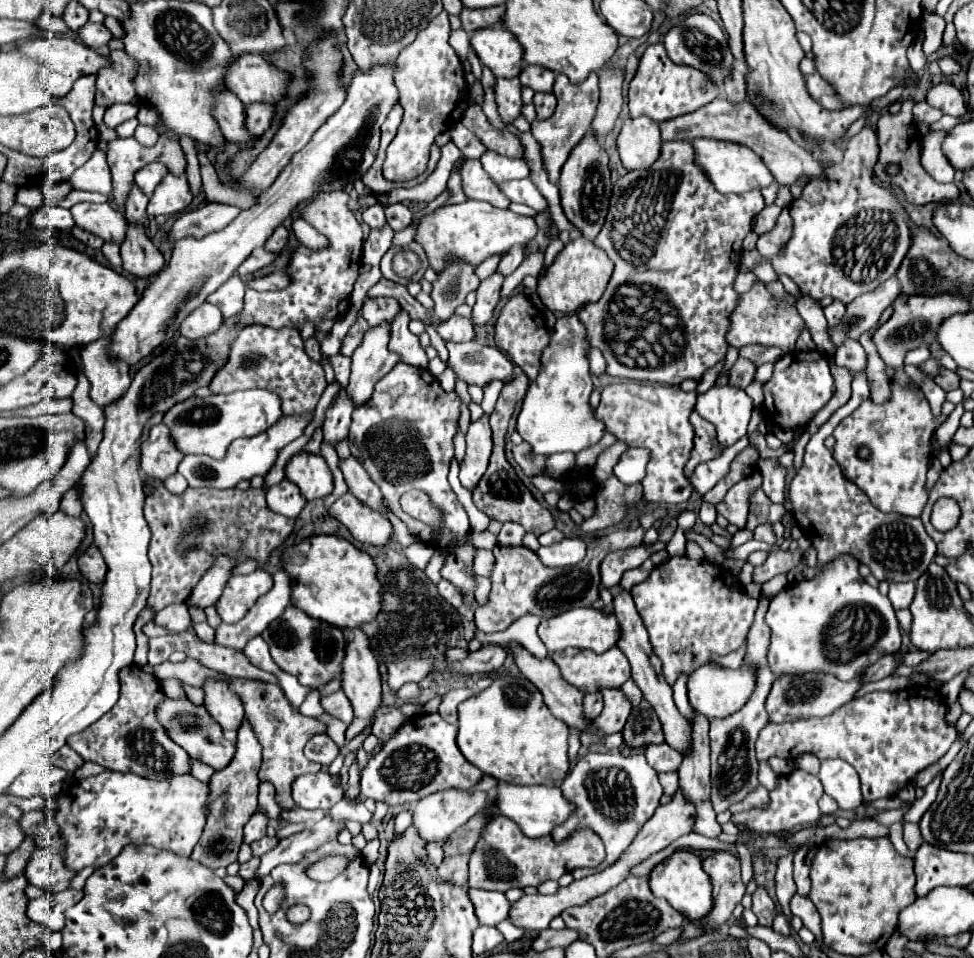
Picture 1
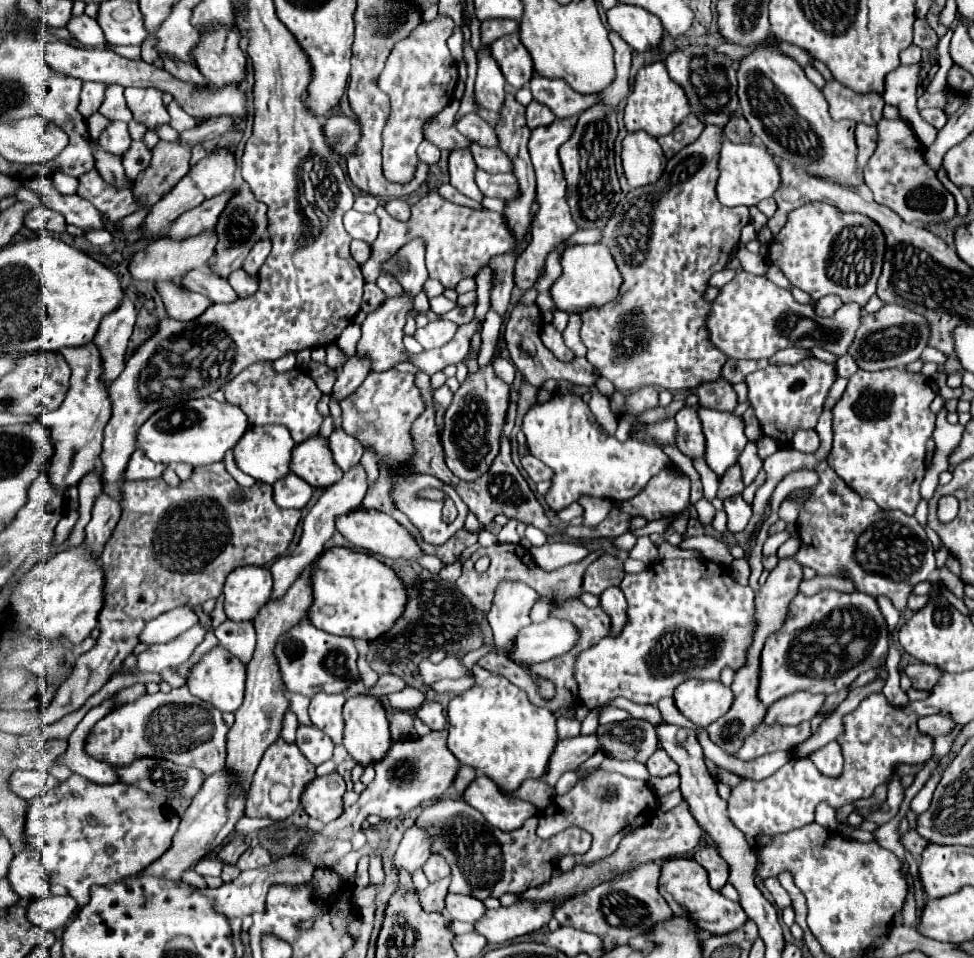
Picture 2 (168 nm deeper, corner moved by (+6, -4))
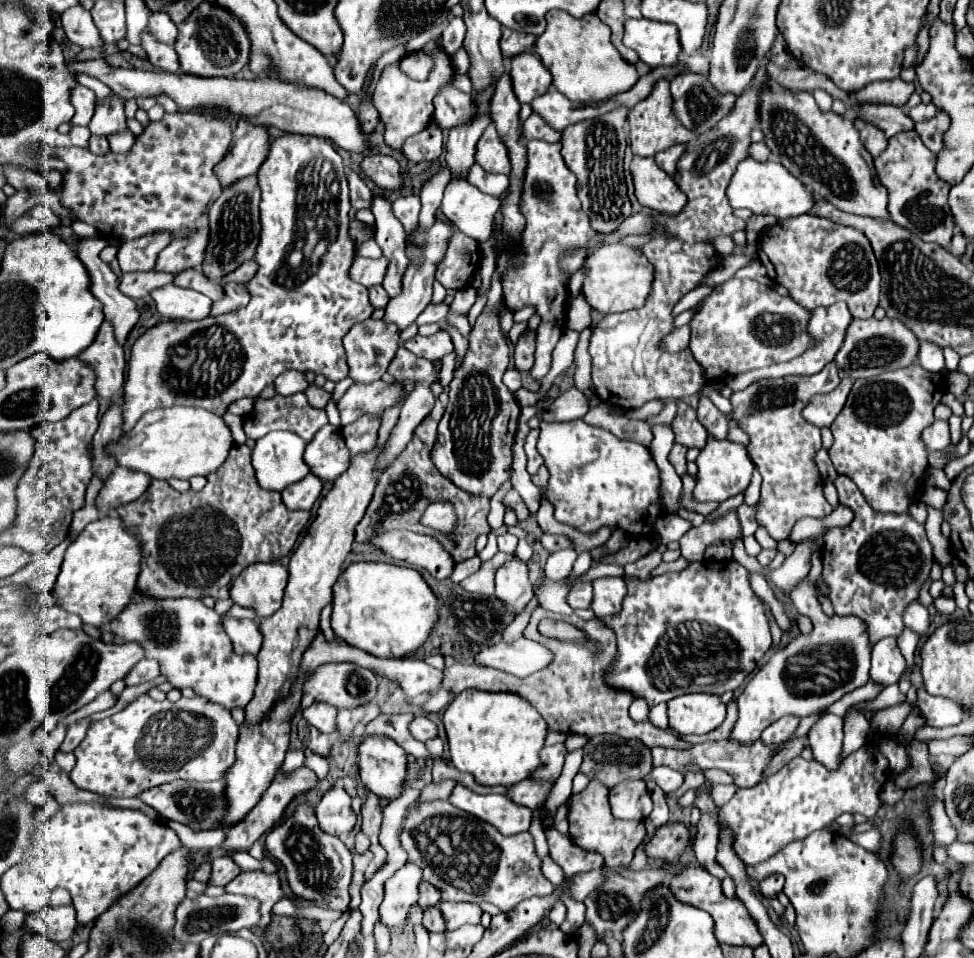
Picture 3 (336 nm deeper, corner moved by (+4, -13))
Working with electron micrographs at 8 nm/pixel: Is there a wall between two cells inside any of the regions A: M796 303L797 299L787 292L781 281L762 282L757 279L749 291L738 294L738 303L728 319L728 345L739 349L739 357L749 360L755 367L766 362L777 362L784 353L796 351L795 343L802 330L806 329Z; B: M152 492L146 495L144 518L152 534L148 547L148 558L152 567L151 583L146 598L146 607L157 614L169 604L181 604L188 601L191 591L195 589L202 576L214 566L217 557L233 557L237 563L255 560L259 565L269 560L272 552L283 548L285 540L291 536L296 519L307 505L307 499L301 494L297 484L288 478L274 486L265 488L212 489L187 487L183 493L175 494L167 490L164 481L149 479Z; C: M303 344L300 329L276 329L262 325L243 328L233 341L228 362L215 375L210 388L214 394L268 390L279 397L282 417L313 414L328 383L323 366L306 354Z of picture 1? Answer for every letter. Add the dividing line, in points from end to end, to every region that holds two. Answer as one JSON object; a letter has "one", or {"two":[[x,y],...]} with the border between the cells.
{"A":{"two":[[739,349],[743,345],[760,344],[775,346],[783,353]]},"B":{"two":[[267,490],[265,493],[266,504],[273,511],[296,518]]},"C":"one"}

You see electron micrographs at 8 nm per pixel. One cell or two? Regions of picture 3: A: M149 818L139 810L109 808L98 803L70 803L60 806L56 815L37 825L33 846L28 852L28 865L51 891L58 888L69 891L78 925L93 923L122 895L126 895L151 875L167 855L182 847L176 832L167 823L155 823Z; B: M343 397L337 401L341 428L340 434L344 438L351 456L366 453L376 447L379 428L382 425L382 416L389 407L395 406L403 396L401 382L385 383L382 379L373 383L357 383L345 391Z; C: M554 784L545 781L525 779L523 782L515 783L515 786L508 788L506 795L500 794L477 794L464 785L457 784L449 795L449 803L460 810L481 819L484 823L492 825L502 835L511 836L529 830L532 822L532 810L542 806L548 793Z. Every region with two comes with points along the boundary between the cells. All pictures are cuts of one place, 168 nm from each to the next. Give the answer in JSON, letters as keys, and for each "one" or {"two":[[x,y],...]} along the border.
{"A":"one","B":{"two":[[380,417],[364,413],[354,421],[341,427]]},"C":{"two":[[505,796],[518,803],[531,810]]}}

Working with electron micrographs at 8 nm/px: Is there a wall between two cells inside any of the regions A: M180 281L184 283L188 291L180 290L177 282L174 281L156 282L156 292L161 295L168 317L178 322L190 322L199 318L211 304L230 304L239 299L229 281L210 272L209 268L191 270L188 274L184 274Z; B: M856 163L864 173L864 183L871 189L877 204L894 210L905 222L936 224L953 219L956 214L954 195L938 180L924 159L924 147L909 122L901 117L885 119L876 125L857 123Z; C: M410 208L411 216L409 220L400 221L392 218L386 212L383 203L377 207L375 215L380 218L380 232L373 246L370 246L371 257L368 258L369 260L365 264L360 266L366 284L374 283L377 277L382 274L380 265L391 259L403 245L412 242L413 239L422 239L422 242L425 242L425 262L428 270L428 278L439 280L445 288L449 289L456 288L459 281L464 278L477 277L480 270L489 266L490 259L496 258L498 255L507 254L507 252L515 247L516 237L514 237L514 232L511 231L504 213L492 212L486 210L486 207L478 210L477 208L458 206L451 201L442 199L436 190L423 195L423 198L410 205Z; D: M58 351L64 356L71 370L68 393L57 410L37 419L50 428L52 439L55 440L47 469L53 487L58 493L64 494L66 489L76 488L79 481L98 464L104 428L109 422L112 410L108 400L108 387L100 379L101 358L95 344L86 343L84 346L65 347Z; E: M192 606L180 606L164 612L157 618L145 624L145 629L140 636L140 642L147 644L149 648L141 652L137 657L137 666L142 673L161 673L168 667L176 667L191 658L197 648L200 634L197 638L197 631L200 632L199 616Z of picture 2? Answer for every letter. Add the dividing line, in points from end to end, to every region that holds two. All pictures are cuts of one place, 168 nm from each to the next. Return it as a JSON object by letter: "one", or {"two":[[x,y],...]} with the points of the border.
{"A":{"two":[[188,291],[202,293],[212,303]]},"B":{"two":[[876,125],[877,141],[875,148],[866,163],[861,167]]},"C":"one","D":"one","E":{"two":[[198,625],[192,625],[167,641],[148,645]]}}

